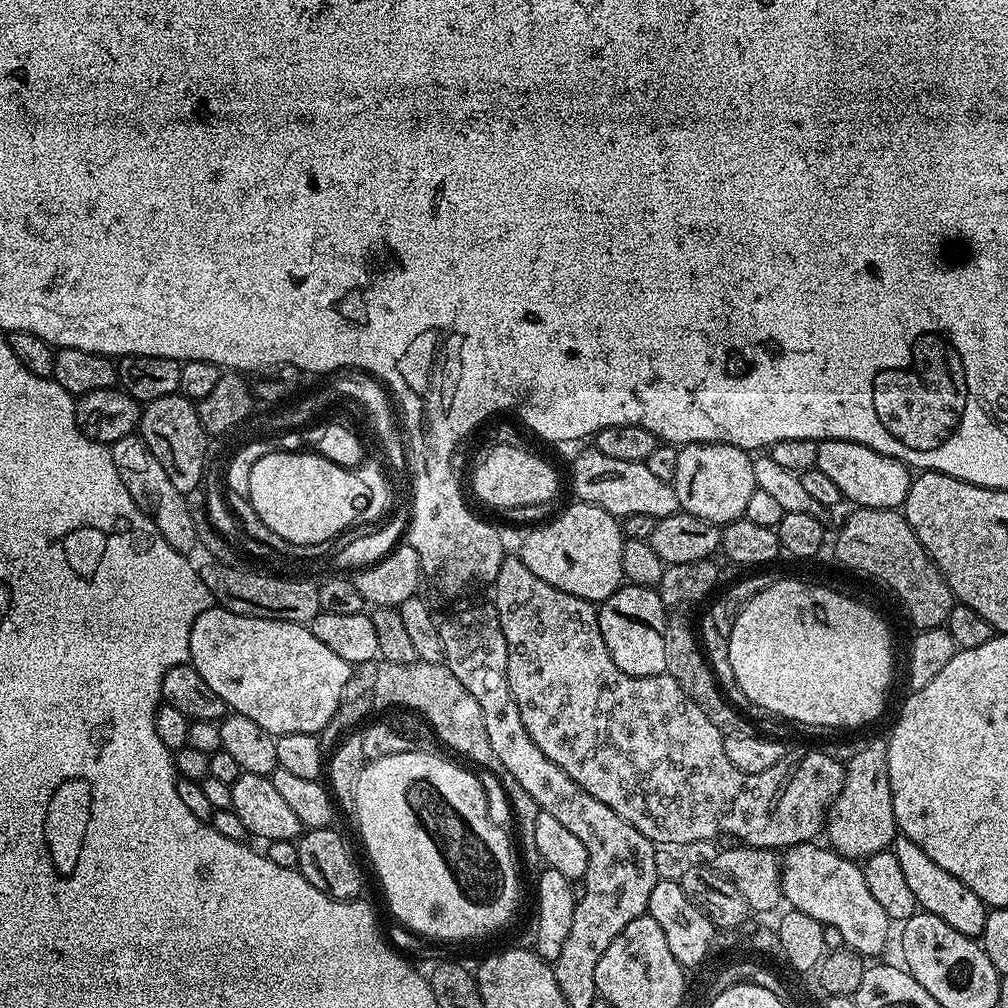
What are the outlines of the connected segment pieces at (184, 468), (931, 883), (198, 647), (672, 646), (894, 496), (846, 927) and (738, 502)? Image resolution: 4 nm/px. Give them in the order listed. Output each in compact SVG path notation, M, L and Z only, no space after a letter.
M179 394L166 398L154 398L143 405L138 425L138 435L146 442L150 454L162 462L162 470L174 482L174 490L185 494L201 487L204 476L204 451L210 443L206 435L197 405L187 396Z
M897 835L894 841L894 851L898 863L902 865L902 875L906 877L906 883L910 885L910 890L916 896L917 905L923 911L942 918L942 922L946 922L946 926L954 926L958 934L966 934L973 938L983 937L989 909L978 898L978 894L970 890L970 886L958 882L954 874L942 870L942 866L938 866L938 862L934 862L926 854L926 850L918 846L918 842L910 842L910 838Z
M219 606L207 608L198 614L194 630L190 630L190 654L188 659L194 670L206 678L206 686L222 698L222 702L235 715L245 716L258 722L262 730L272 736L286 734L319 734L334 718L340 705L342 690L353 672L353 665L347 664L334 650L314 638L311 627L285 620L254 618L234 614Z
M707 559L669 564L662 574L662 582L658 585L664 610L668 613L666 622L667 675L672 676L674 682L678 682L682 690L686 690L688 696L691 692L712 692L712 688L717 684L712 667L708 664L708 657L705 656L697 633L694 631L694 620L692 624L692 611L695 610L696 604L702 603L704 599L707 601L713 595L712 587L720 580L720 572L712 563L711 559Z
M849 440L819 441L816 468L822 470L822 474L826 474L826 478L838 486L841 497L856 508L899 509L914 479L908 465L902 461L878 454L878 450L870 450L870 446Z
M819 843L795 844L782 856L780 891L795 911L818 918L825 928L839 930L845 945L865 958L876 956L888 944L890 921L886 910L870 894L864 869L855 859L841 856L831 847L819 848Z
M685 444L678 451L678 470L671 486L683 511L711 524L726 525L743 517L750 494L754 494L753 457L729 444Z

